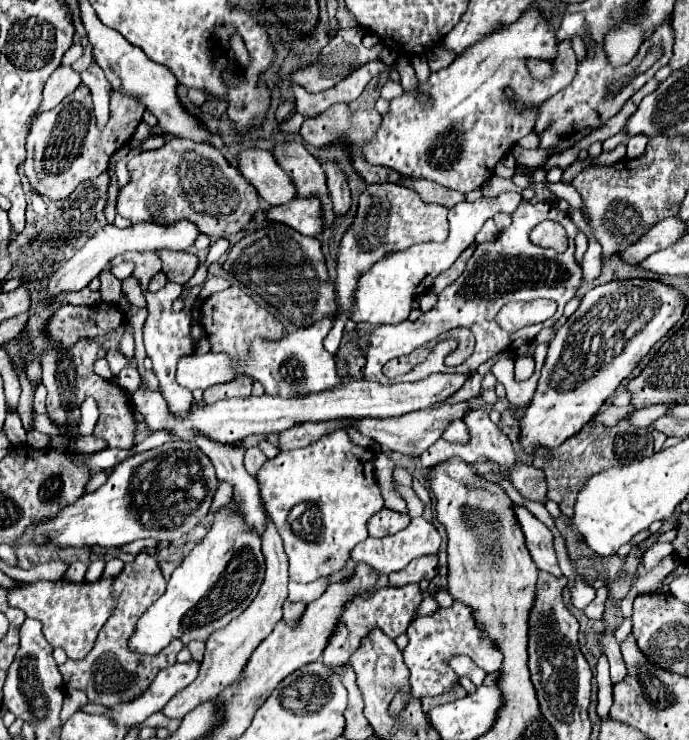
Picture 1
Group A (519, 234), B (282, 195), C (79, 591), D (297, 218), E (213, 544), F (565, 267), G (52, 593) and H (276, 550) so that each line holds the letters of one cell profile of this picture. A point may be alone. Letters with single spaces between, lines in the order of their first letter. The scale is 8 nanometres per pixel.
A F
B
C G
D
E
H

